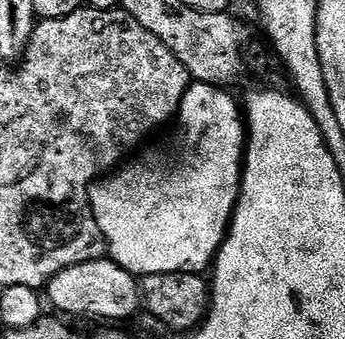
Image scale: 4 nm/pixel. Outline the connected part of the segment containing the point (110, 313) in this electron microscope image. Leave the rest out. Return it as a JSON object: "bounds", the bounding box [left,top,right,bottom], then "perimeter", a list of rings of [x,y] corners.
{"bounds":[46,259,142,323],"perimeter":[[[101,259],[66,267],[46,286],[46,301],[72,317],[101,317],[104,323],[120,323],[141,312],[142,298],[137,274],[126,271],[118,262]]]}

